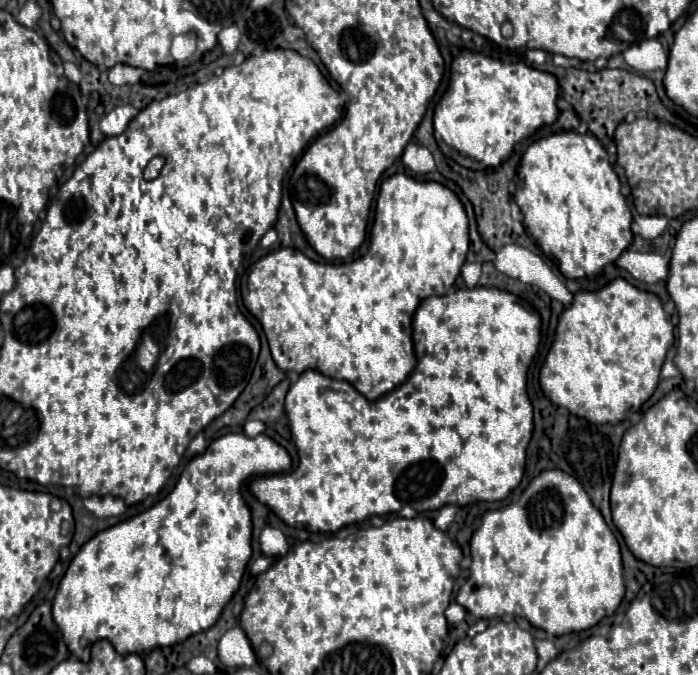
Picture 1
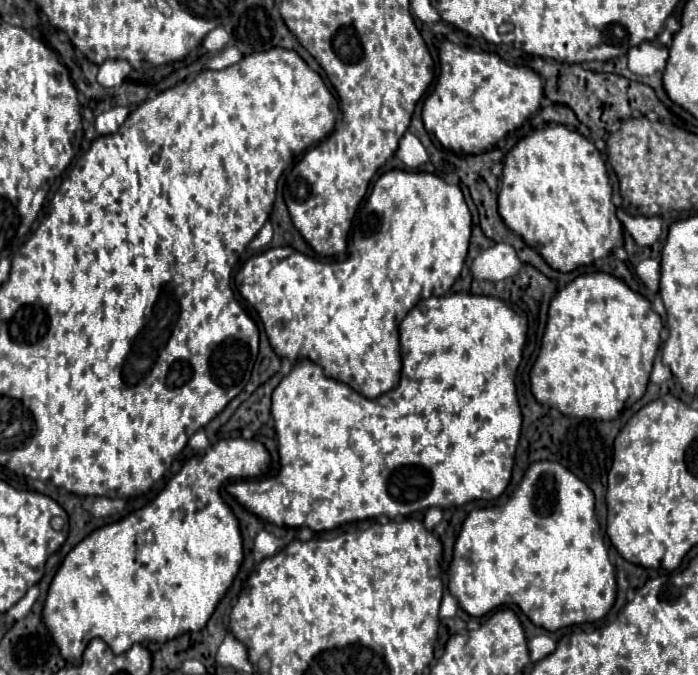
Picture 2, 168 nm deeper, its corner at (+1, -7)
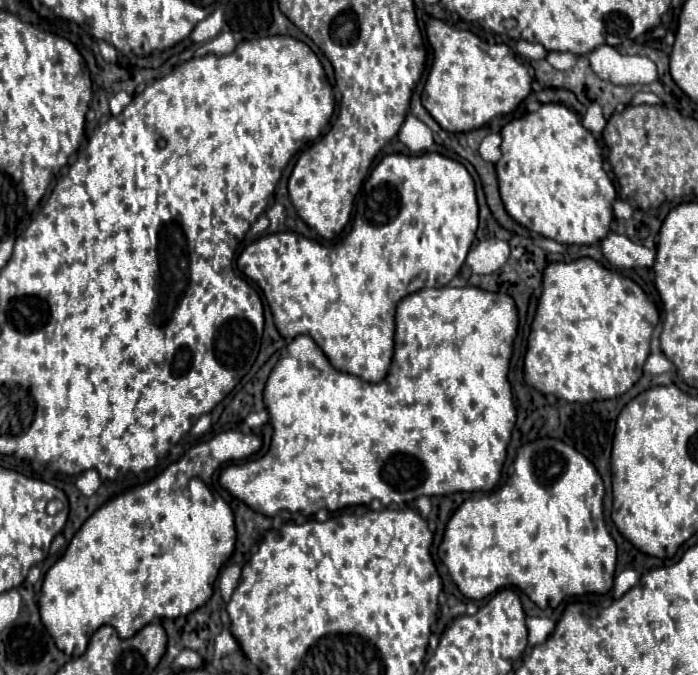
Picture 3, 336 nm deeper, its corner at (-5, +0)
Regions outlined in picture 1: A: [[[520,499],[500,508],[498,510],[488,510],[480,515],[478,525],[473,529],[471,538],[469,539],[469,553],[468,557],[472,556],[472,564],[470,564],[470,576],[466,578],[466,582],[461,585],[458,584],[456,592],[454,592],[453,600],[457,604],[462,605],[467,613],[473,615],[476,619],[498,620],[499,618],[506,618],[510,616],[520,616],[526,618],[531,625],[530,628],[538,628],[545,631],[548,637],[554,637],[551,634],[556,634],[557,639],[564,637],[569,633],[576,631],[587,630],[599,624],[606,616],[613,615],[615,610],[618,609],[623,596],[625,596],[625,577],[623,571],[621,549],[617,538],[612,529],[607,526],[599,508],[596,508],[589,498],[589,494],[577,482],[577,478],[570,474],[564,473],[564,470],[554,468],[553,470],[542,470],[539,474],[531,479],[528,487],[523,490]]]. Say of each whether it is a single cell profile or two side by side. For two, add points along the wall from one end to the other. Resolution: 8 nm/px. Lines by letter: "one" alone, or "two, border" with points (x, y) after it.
A: one

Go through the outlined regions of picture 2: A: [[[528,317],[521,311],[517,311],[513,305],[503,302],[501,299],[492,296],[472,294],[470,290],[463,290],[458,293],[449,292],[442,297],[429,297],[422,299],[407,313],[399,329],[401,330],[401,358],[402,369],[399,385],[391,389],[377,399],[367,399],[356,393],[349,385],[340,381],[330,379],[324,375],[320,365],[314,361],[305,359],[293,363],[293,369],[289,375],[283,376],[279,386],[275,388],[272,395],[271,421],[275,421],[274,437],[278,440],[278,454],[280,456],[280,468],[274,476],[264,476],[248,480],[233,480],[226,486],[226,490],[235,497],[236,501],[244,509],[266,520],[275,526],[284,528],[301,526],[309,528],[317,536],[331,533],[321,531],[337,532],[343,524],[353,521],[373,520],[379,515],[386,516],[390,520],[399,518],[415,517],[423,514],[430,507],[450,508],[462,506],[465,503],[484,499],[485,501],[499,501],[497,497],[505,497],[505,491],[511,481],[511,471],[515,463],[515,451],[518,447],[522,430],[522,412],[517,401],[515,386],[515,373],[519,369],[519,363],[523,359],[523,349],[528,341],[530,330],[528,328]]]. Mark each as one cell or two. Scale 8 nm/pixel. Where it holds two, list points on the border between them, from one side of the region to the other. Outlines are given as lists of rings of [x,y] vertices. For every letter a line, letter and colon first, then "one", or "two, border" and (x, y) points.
A: one

